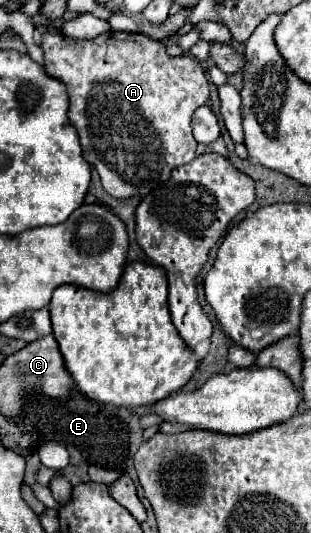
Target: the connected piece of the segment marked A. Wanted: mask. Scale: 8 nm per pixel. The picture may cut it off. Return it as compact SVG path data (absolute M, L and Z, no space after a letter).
M109 30L105 34L99 34L91 40L75 40L75 38L67 38L63 34L45 34L43 36L43 44L41 44L43 52L45 52L45 72L51 76L51 78L57 78L61 80L65 86L67 86L67 92L69 92L69 100L71 100L71 106L69 106L69 122L75 126L77 134L79 134L79 140L81 140L81 146L83 146L83 158L99 172L101 176L101 184L105 188L105 192L113 198L133 198L133 196L147 196L155 186L159 184L165 184L165 180L171 178L171 172L173 168L181 166L181 164L187 164L195 158L195 148L197 148L197 142L193 138L193 132L191 132L191 116L193 112L203 106L207 100L209 100L209 80L207 76L203 74L203 68L199 66L199 62L193 58L193 56L169 56L165 52L165 46L163 42L159 40L153 40L145 34L131 34L131 32L115 32L115 30Z

